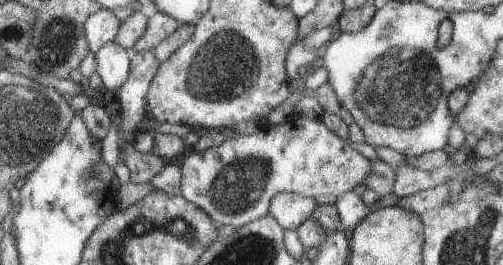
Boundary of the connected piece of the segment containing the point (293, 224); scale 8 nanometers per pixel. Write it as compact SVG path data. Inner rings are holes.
M280 192L270 201L268 216L274 219L282 230L295 230L304 219L308 219L314 207L316 207L314 198L291 192Z

